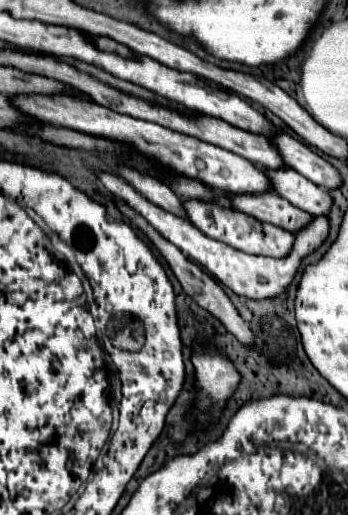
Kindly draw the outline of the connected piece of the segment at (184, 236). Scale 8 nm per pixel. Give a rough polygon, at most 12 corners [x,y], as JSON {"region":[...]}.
{"region":[[116,174],[98,182],[238,296],[274,298],[328,234],[314,216],[282,258],[208,238]]}

